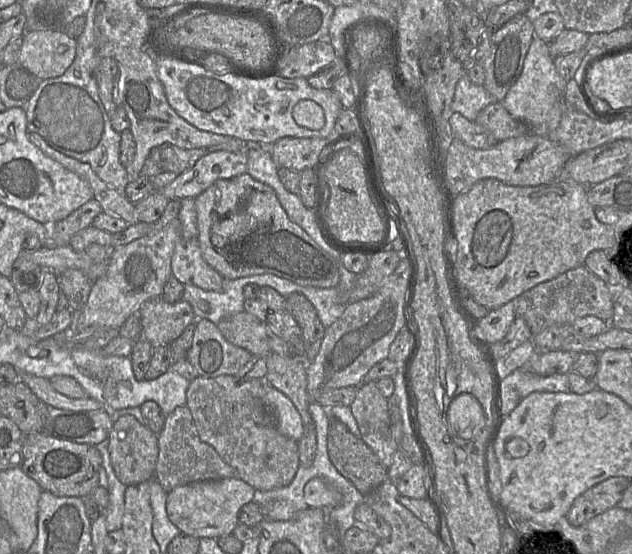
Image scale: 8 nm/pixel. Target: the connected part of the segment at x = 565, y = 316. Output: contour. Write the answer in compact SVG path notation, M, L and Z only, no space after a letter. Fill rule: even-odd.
M584 265L540 283L513 300L516 317L524 319L533 336L555 324L571 325L576 319L596 316L610 322L614 314L612 289Z

